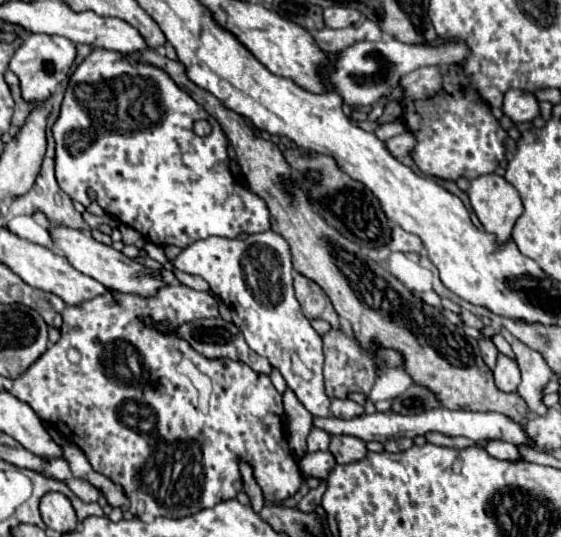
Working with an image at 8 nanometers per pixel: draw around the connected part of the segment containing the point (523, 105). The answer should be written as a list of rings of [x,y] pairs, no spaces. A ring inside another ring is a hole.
[[[508,90],[504,94],[504,104],[502,112],[512,120],[512,122],[530,122],[538,116],[538,100],[524,90]]]

